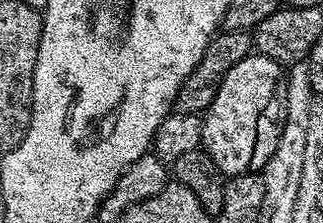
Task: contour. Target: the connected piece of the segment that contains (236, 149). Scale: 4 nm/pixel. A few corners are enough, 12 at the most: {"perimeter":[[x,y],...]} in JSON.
{"perimeter":[[251,52],[202,117],[201,148],[227,178],[276,151],[283,65]]}

